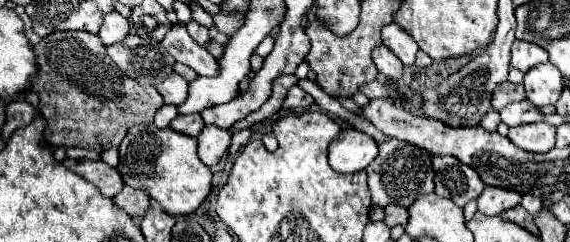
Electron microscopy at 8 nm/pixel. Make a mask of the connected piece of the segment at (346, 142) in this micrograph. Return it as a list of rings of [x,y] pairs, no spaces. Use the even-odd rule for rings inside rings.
[[[344,127],[340,135],[330,143],[328,161],[338,173],[364,171],[378,155],[376,141],[352,127]]]

